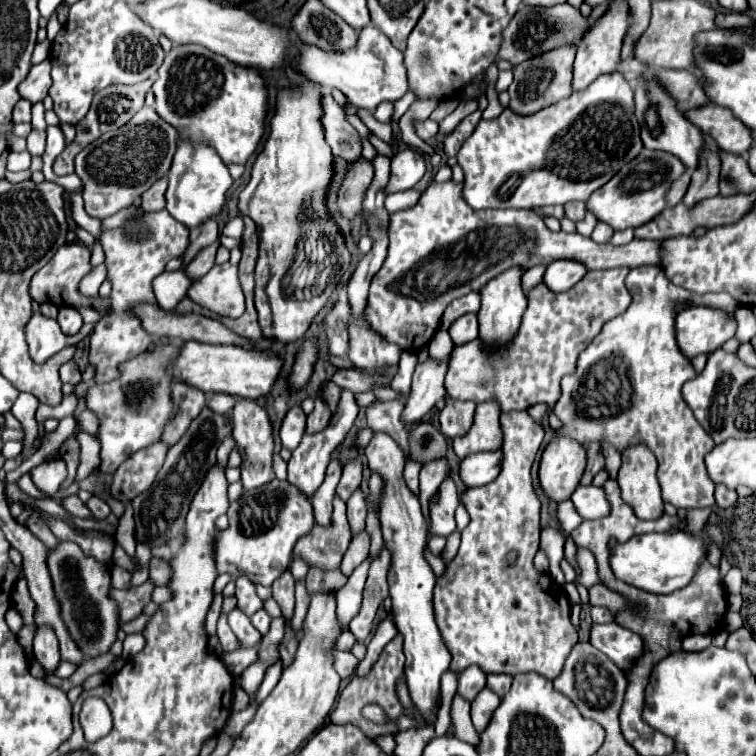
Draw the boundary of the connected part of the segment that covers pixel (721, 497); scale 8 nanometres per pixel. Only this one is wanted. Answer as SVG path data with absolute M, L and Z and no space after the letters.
M716 486L714 498L716 498L716 506L718 506L718 508L722 508L722 510L726 510L726 508L734 506L734 504L736 504L736 500L738 500L736 492L734 492L734 490L728 490L726 486Z

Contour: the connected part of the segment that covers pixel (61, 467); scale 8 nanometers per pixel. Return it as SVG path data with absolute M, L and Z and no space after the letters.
M50 460L50 462L42 462L36 468L30 470L30 478L36 484L38 490L42 492L58 492L60 486L66 480L66 462L60 460Z

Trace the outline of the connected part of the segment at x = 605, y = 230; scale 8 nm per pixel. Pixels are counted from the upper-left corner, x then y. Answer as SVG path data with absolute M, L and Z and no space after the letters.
M598 222L596 228L594 228L594 232L592 232L592 240L594 240L594 242L600 242L600 244L606 244L606 242L610 242L612 234L614 234L612 226L608 226L608 224L604 224L604 222Z

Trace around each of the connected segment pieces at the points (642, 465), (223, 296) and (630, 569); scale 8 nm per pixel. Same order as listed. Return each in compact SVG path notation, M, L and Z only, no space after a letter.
M644 446L624 450L618 486L622 500L632 506L640 520L658 520L664 514L664 502L656 482L656 458Z
M208 272L190 286L188 298L222 316L238 318L244 312L238 272Z
M646 532L632 536L626 542L610 540L608 548L610 548L608 562L614 576L626 584L632 584L636 588L654 594L670 594L674 590L684 588L692 580L696 566L704 560L704 540L684 532L678 534Z

